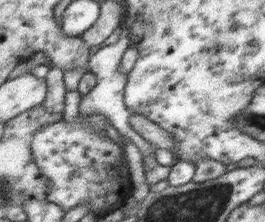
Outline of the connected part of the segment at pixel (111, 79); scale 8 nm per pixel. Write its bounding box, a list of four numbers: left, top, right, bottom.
[78,25,155,170]

